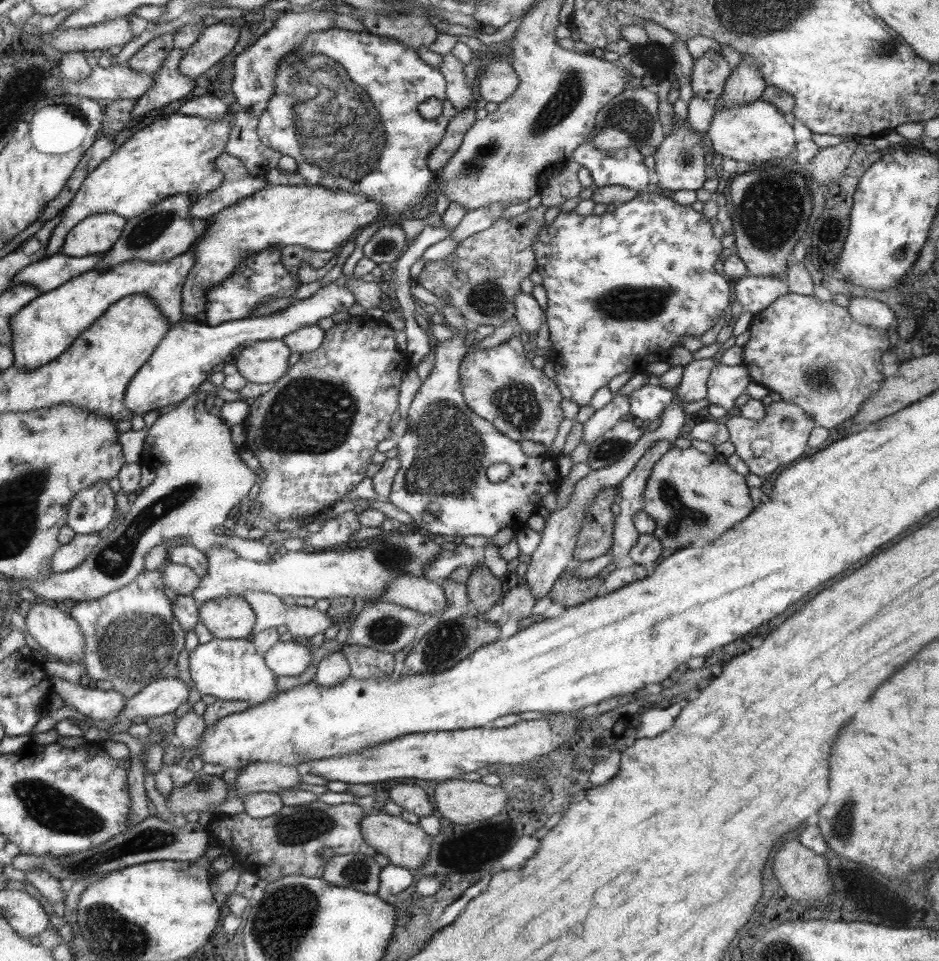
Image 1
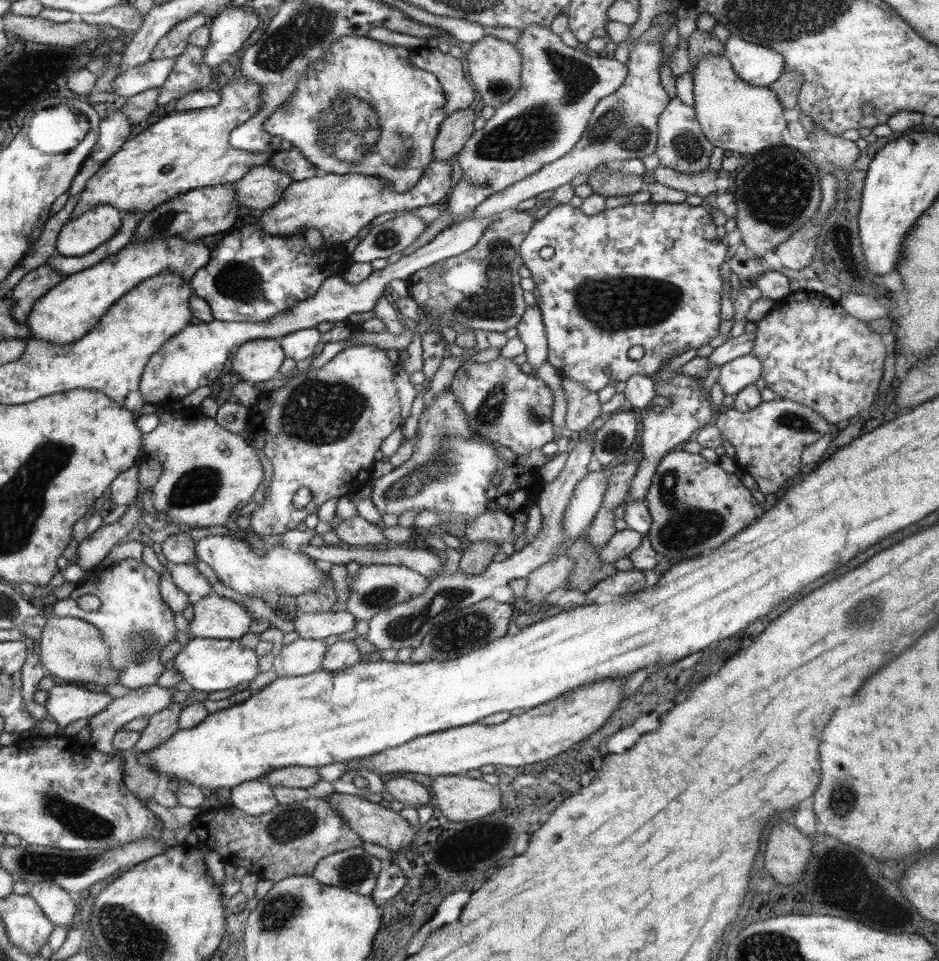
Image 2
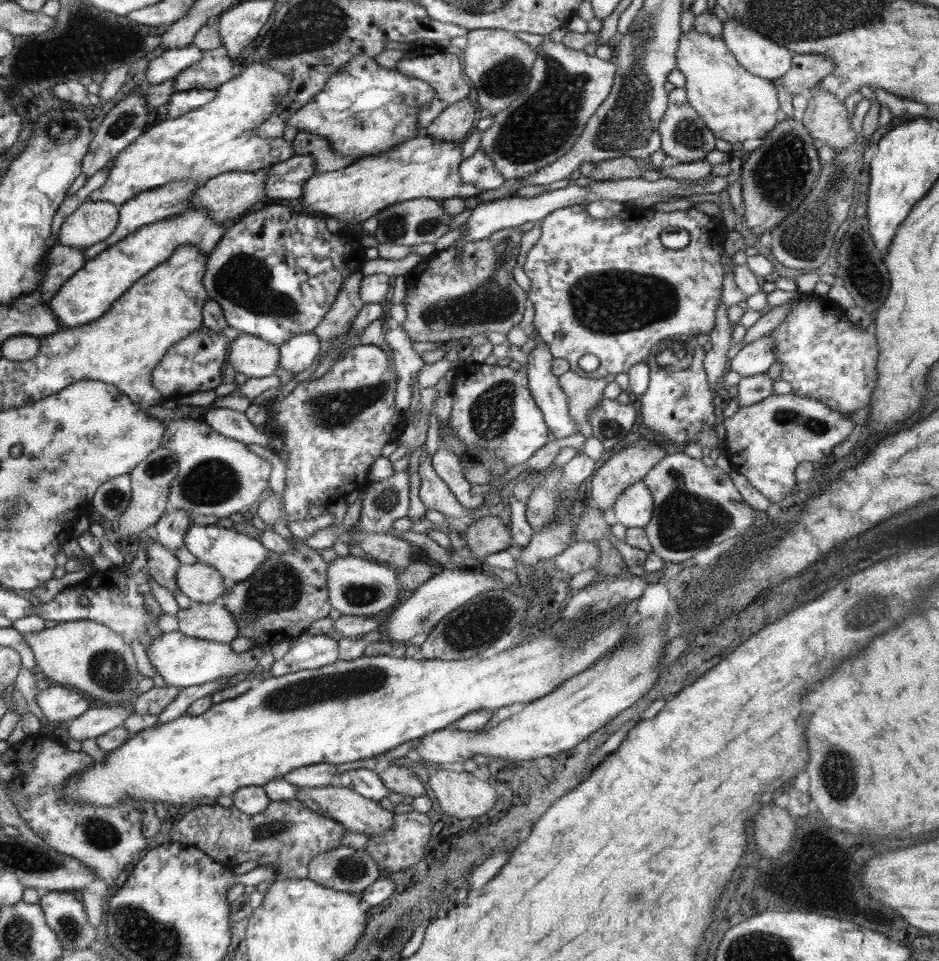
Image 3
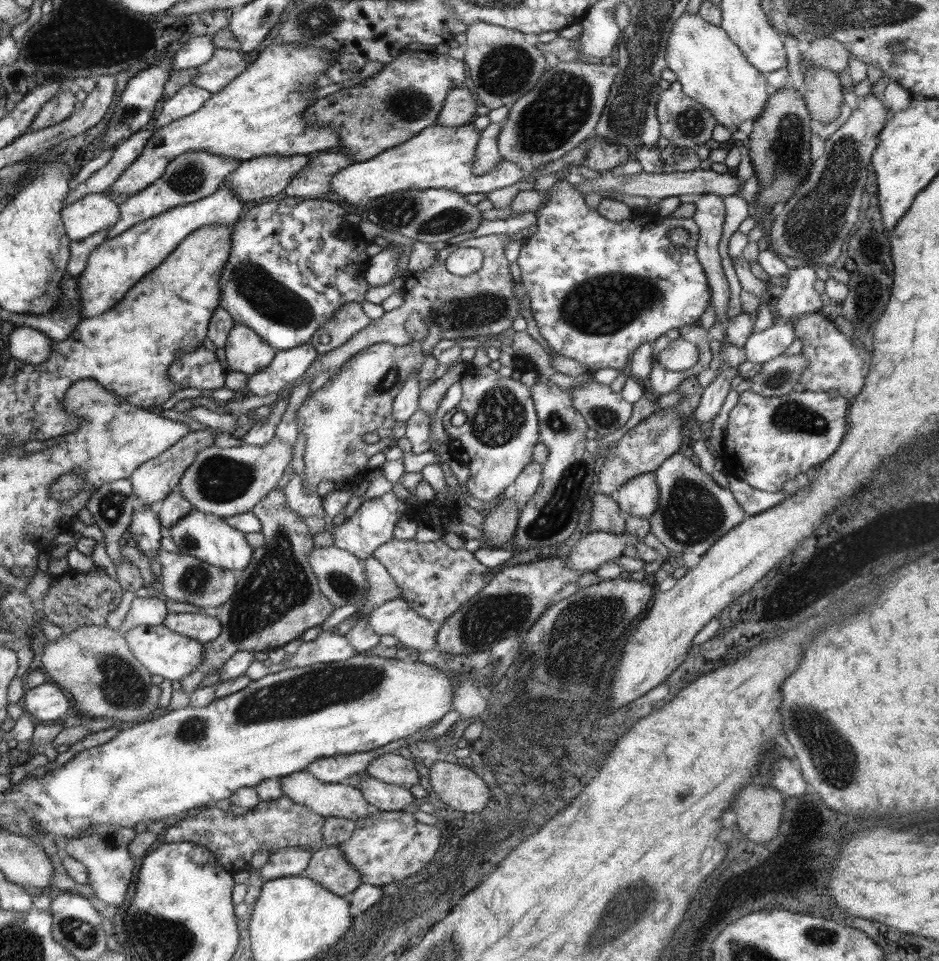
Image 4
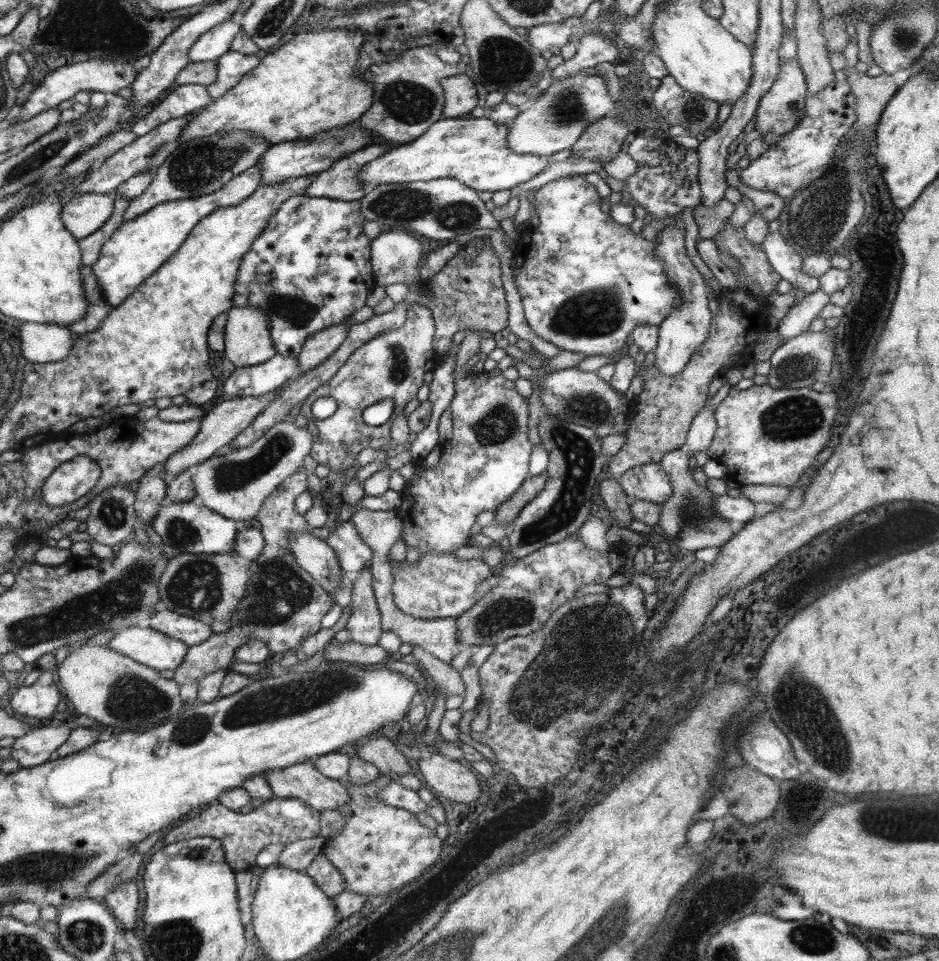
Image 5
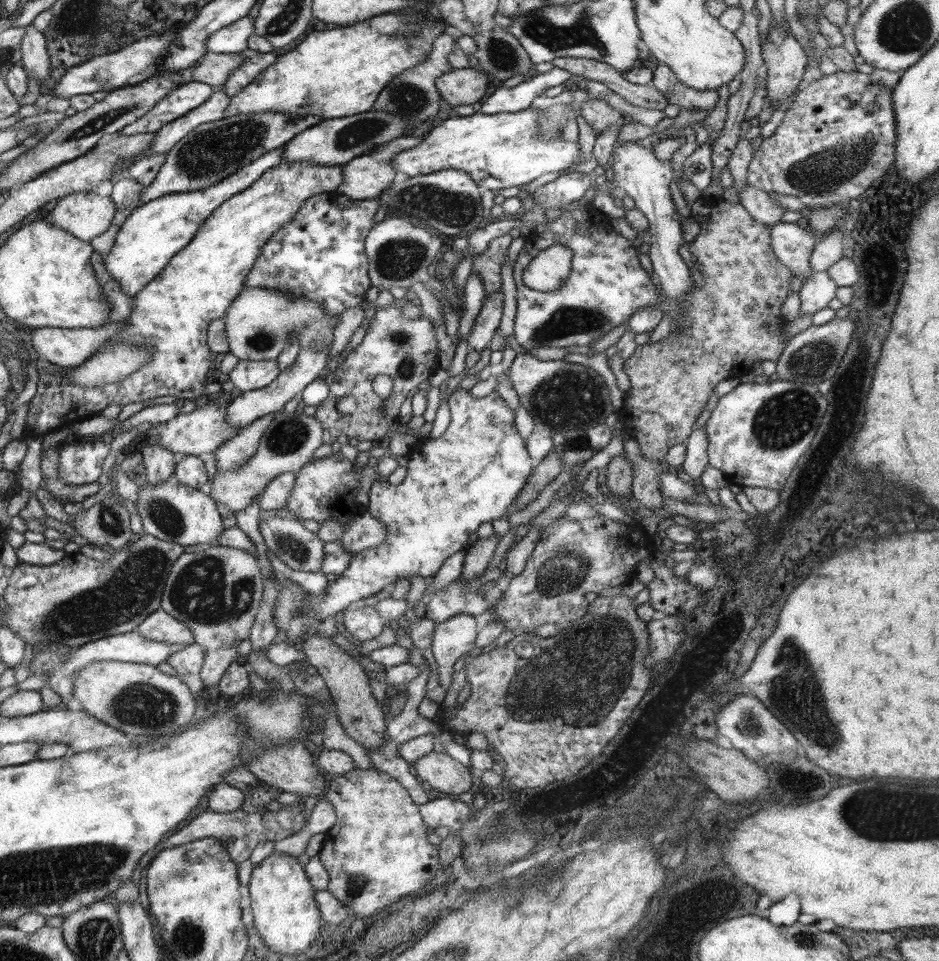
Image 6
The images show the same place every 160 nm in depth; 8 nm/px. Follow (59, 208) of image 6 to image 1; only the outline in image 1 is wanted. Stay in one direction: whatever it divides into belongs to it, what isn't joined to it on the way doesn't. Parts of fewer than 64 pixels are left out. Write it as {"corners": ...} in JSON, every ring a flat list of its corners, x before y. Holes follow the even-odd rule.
{"corners":[[94,214,72,228,67,235,61,254,86,258,107,254,122,237,128,219,118,214]]}

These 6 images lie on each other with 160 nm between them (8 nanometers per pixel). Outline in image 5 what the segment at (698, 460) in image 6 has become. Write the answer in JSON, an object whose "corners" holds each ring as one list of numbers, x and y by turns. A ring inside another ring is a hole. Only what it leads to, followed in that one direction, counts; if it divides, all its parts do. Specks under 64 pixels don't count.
{"corners":[[709,403,694,417,687,432,684,447,692,456,707,450,717,429,714,411,708,406]]}

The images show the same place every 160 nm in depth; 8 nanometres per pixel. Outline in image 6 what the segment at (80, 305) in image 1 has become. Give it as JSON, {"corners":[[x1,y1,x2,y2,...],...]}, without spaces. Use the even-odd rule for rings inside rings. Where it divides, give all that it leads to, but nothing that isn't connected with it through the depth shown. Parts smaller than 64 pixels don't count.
{"corners":[[282,147,263,154,259,159,231,174,229,178,206,190,168,194,139,206,120,227,114,240,114,247,104,258,104,268,120,283,127,295,134,296,167,269,172,258,192,242,200,227,204,225,204,221,224,202,248,190,263,177,264,173,275,169,281,162,283,162]]}

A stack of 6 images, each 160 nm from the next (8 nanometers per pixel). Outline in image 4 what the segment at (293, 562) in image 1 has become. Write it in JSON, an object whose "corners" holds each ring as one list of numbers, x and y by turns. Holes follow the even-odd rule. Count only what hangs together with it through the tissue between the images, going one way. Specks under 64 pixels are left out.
{"corners":[[198,509,190,511,176,524,166,528,164,534,167,533,174,540,174,544,178,546,180,554,192,555,204,562,212,563,214,566,236,572,244,570,250,564,256,551,246,542,245,534,230,526,224,517,206,514]]}

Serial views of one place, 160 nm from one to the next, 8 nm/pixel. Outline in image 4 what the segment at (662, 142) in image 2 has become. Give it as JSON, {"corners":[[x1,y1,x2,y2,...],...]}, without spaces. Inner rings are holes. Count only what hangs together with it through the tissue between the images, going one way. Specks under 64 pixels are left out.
{"corners":[[677,80,671,82,668,89,660,92,656,112,661,135,680,148,698,148,708,142,712,138,712,130,717,124,717,120,704,105,683,93]]}

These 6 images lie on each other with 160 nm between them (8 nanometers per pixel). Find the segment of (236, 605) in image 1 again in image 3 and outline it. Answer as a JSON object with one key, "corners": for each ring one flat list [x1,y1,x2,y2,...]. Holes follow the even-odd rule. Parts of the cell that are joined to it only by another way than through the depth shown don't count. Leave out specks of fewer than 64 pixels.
{"corners":[[222,601,193,603,189,608,180,609,177,617,178,631,192,638,230,643,239,636,238,622]]}

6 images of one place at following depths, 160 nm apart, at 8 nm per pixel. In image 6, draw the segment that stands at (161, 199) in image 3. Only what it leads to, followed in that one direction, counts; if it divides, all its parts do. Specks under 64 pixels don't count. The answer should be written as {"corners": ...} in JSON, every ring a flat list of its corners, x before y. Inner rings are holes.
{"corners":[[262,111,261,113,235,114,200,124,169,150,165,163,158,171,154,182,150,183,142,193,138,206,144,206,168,194,206,190,229,178,231,174,259,159,263,154,286,145,297,134,318,125,321,120,320,117,293,119,282,111]]}

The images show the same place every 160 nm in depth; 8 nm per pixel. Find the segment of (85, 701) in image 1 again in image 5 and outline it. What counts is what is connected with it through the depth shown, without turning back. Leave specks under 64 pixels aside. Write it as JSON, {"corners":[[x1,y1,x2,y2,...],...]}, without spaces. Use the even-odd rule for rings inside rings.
{"corners":[[52,670,41,672,32,686,17,686,6,697,7,709,13,716,50,718,62,698,56,682,59,676]]}

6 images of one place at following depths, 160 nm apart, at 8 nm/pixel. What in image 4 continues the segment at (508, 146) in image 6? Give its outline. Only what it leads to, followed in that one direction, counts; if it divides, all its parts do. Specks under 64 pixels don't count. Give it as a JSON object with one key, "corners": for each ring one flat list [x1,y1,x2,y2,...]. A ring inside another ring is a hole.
{"corners":[[435,123,421,130,414,138,389,148,366,162,355,162,338,170,330,181,330,192,336,194,345,205,365,209,374,198,394,194,400,190,454,190,458,194,486,194,500,188,514,186,528,176,515,162,500,159,495,169,485,175,475,175,471,168,475,162,481,130,473,123,464,126,444,126]]}

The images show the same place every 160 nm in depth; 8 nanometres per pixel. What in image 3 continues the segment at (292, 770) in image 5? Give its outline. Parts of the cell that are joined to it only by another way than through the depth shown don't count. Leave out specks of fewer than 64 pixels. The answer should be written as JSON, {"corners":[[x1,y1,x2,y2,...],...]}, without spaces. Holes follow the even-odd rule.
{"corners":[[330,784,316,788,300,787,297,790,297,794,296,799,300,803,316,811,318,814,327,815,328,818,336,819,336,822,343,823,346,828,354,832,362,832,366,836,370,836,382,834,387,830,393,829,394,812,384,810,379,802,364,798,360,793,344,785]]}

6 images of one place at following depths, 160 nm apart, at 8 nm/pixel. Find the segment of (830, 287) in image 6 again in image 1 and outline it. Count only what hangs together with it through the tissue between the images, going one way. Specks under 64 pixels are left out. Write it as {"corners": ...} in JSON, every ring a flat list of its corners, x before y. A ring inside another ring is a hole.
{"corners":[[718,364,707,380,707,397,711,403,723,406,730,413,736,412,734,401,747,392,746,386,753,382,749,368,744,364,726,366]]}

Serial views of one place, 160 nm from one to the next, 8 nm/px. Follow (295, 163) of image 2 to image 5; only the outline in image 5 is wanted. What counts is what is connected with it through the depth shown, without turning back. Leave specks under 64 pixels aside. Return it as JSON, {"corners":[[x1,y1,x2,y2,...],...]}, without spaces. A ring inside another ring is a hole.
{"corners":[[449,40,435,42,431,45,408,49,398,58,384,63,371,64,364,72,363,77,373,84,372,106,359,118,359,123,371,135,380,136,383,140,376,142,376,145,398,146,416,140,430,128,431,124,444,118,443,106,445,103,444,93,440,79,463,74,466,71,467,62,465,59,457,63,446,63,436,55,437,48,442,44,449,44]]}

